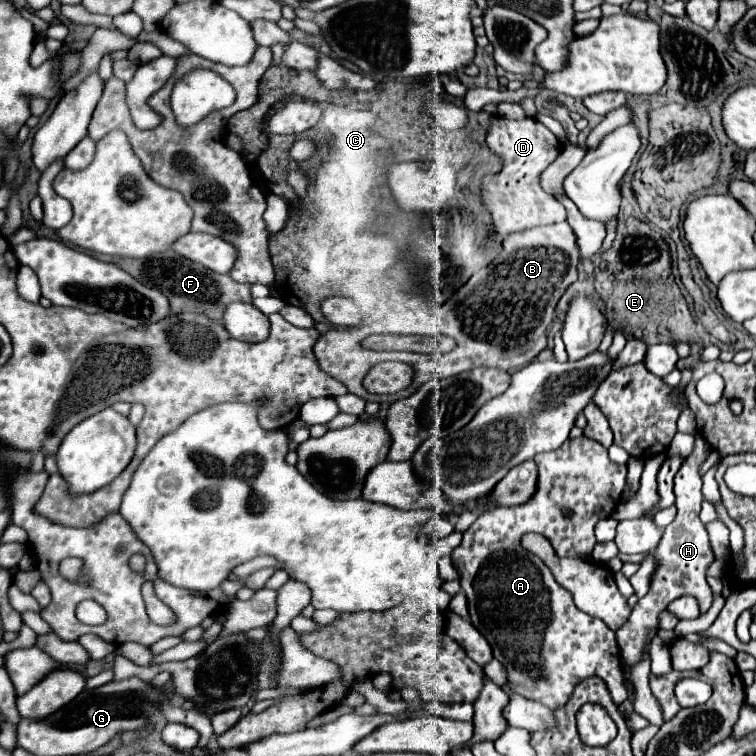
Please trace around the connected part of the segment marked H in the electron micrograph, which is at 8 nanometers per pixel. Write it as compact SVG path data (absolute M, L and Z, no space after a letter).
M698 436L692 456L682 462L680 470L674 476L674 494L676 494L678 514L674 518L674 522L666 526L664 536L652 554L656 560L656 570L650 580L650 590L642 600L638 600L638 604L634 606L626 624L616 632L618 646L622 652L622 662L626 666L630 666L630 664L634 664L634 660L638 660L638 652L642 652L646 632L650 628L658 628L658 612L662 612L672 600L676 600L680 596L694 596L700 604L700 612L706 612L712 606L714 596L712 596L710 586L706 584L706 570L714 562L714 554L712 554L706 526L698 518L700 506L702 506L702 478L698 474L698 468L708 454L710 454L710 448L706 448L706 440Z

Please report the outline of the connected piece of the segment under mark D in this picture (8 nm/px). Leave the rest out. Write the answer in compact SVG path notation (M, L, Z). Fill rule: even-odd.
M494 116L492 126L488 130L486 142L494 154L504 160L504 168L500 174L486 176L482 182L482 200L492 214L496 232L500 236L508 236L512 232L530 230L544 224L564 222L566 210L564 206L546 194L540 186L540 174L558 158L560 142L558 138L541 122L532 117L522 120L509 120Z

